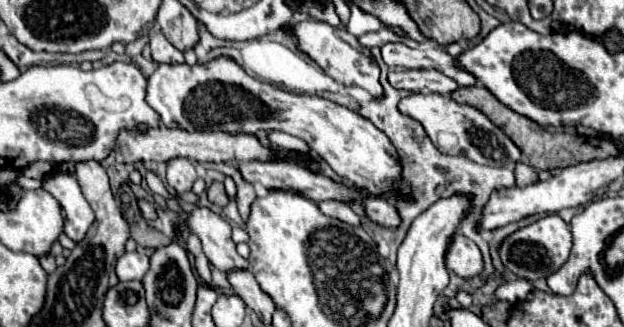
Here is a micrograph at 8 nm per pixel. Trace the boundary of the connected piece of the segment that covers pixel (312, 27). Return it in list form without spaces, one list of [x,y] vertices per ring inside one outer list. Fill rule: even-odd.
[[[303,20],[291,26],[297,40],[299,40],[299,48],[313,58],[333,80],[345,84],[345,86],[359,86],[365,88],[373,98],[381,98],[383,96],[383,86],[379,82],[379,66],[377,62],[371,58],[369,50],[363,48],[355,36],[351,36],[345,28],[333,28],[327,26],[325,22],[315,22],[315,20]]]

